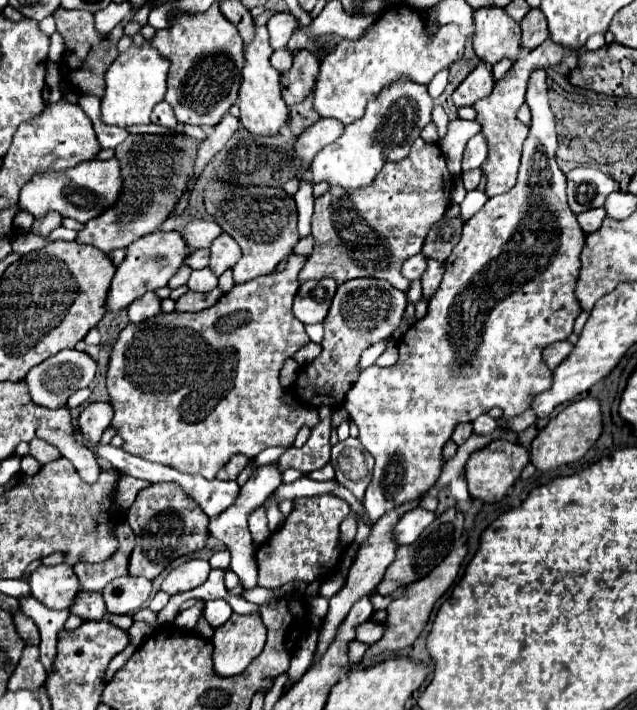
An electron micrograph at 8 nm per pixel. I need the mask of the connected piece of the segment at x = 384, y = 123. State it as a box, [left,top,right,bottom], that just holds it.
[310,79,434,189]

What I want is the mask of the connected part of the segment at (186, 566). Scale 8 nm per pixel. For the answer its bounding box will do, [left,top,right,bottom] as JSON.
[162,559,210,595]

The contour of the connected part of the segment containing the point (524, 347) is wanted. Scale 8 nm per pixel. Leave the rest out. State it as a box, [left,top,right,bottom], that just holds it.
[344,69,584,523]

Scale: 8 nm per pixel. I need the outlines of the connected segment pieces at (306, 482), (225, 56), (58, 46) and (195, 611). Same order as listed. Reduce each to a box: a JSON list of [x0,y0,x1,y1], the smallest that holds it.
[[270,477,362,511],[152,3,244,125],[48,33,64,63],[176,603,204,631]]

